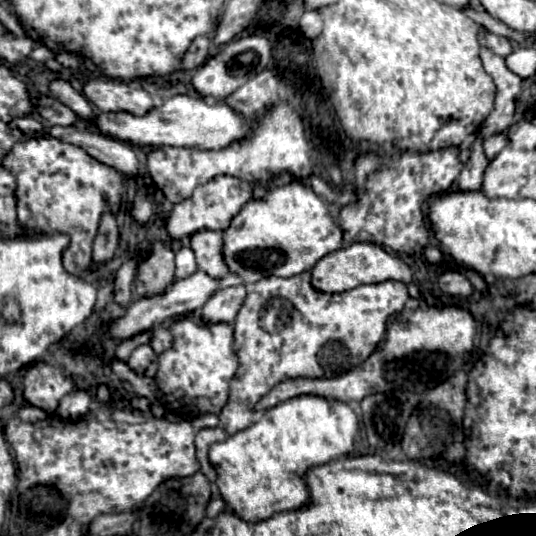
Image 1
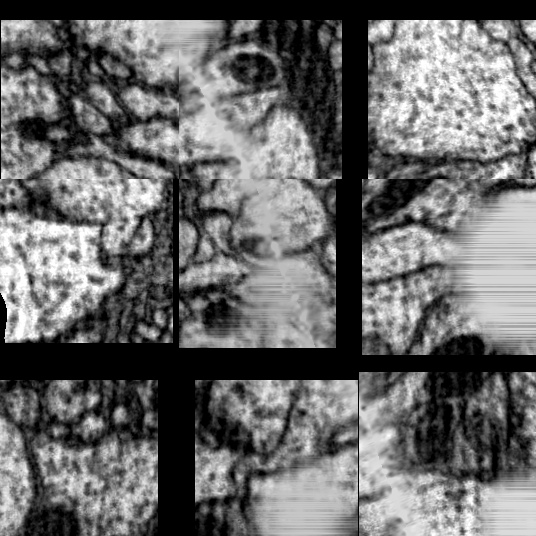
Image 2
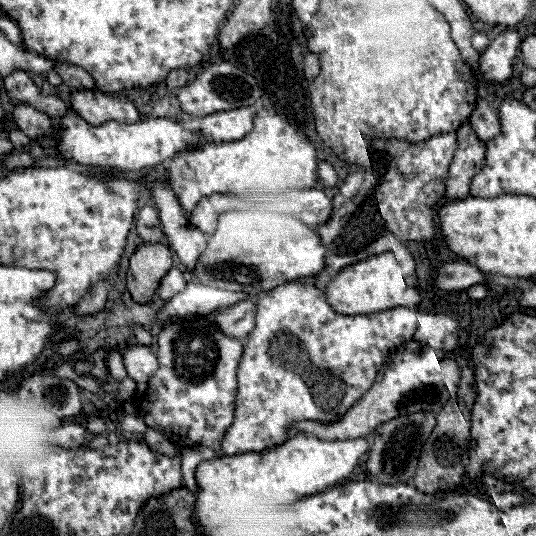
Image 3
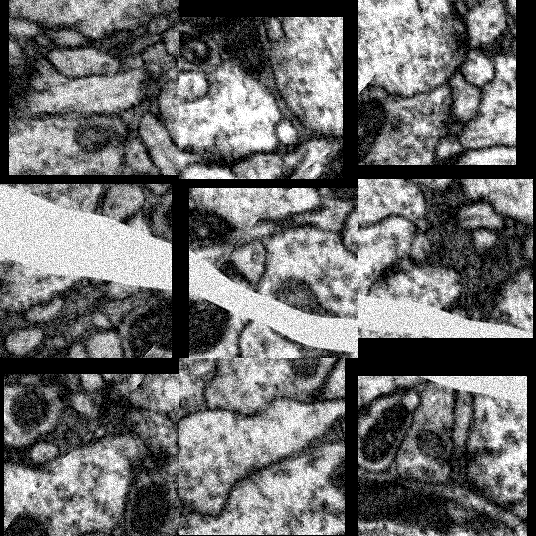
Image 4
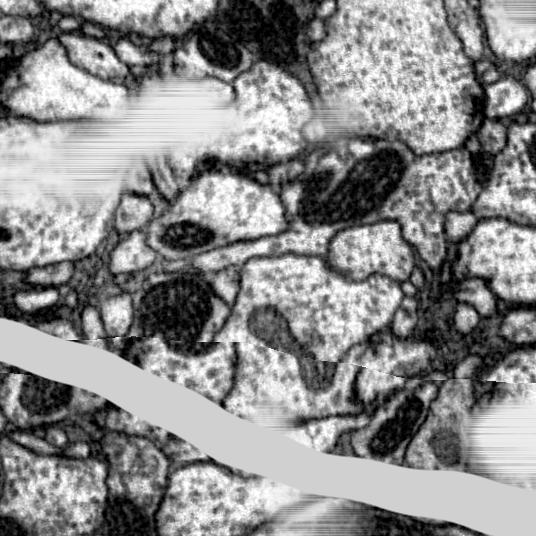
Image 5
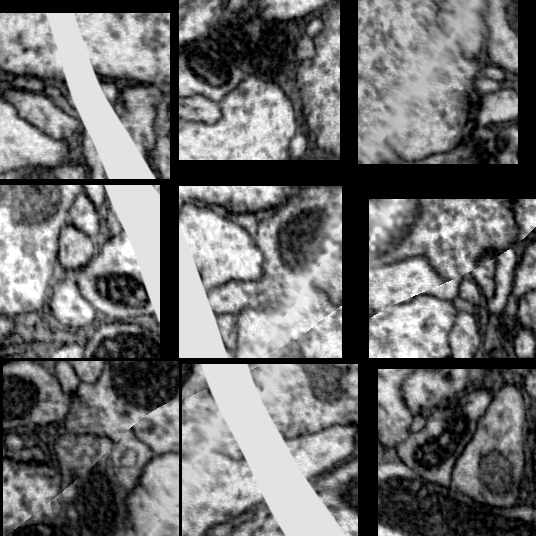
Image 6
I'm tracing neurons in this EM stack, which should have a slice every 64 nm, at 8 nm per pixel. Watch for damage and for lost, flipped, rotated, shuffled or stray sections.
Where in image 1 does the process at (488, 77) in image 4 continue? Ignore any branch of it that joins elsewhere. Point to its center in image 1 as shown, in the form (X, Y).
(494, 145)

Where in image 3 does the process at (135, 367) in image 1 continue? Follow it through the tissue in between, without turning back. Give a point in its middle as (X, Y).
(141, 363)

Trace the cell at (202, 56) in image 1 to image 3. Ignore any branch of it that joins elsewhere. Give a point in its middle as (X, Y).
(177, 79)

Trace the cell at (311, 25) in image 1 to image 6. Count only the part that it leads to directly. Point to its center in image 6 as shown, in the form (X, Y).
(305, 50)

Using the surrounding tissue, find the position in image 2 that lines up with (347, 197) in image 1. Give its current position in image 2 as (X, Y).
(379, 185)

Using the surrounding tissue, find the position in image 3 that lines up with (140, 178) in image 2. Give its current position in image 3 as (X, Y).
(90, 184)

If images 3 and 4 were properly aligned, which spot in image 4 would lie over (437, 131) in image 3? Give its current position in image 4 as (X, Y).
(425, 85)

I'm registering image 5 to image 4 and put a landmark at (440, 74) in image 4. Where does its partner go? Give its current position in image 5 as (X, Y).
(453, 139)

